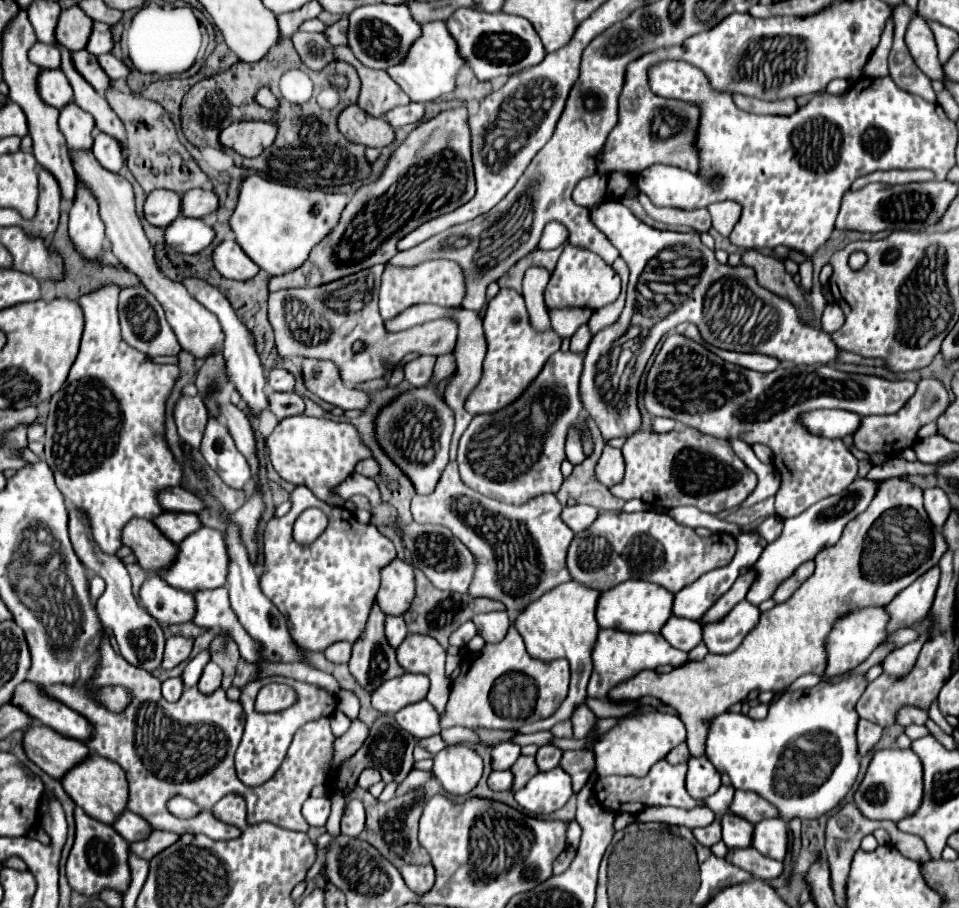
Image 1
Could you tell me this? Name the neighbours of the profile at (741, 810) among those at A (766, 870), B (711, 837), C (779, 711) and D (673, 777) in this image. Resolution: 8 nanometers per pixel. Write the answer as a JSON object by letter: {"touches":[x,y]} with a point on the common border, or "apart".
{"A":"apart","B":"apart","C":{"touches":[760,798]},"D":"apart"}

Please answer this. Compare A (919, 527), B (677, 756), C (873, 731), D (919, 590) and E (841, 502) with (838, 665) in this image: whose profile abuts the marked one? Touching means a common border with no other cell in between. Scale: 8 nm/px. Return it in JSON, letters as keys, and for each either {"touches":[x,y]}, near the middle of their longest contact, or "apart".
{"A":{"touches":[834,623]},"B":"apart","C":"apart","D":{"touches":[888,621]},"E":"apart"}

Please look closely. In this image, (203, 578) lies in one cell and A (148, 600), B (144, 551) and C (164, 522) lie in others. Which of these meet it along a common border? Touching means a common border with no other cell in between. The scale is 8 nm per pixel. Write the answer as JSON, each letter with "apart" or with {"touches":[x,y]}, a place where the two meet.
{"A":{"touches":[170,585]},"B":{"touches":[171,562]},"C":{"touches":[189,534]}}

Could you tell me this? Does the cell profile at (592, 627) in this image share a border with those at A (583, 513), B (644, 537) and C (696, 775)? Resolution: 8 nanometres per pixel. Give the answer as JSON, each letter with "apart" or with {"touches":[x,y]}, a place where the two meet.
{"A":"apart","B":{"touches":[584,585]},"C":"apart"}

